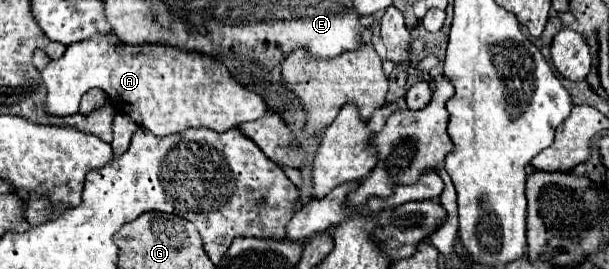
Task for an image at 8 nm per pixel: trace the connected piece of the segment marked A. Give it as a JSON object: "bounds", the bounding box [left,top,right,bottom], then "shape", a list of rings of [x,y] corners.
{"bounds":[41,34,267,136],"shape":[[[115,34],[71,44],[59,60],[47,64],[41,78],[47,88],[47,116],[65,118],[77,114],[81,96],[91,88],[101,88],[107,92],[117,112],[129,114],[139,126],[151,130],[155,136],[175,134],[191,126],[225,132],[267,114],[263,98],[237,84],[221,60],[159,44],[129,46]]]}

